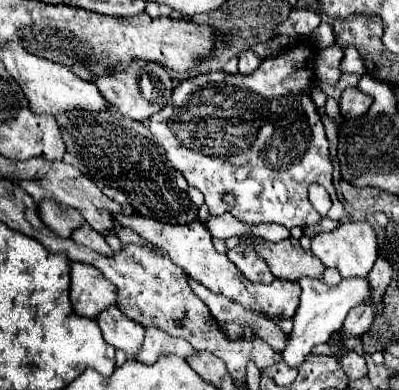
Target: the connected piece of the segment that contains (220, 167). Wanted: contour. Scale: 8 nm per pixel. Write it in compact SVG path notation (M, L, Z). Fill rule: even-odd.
M296 45L290 51L280 53L278 57L268 57L250 75L230 75L224 71L196 75L192 79L180 81L180 85L174 87L170 105L150 117L150 131L154 135L154 141L164 147L166 159L170 161L174 171L180 171L188 185L204 193L204 203L208 205L212 215L232 213L246 225L278 223L286 229L316 225L322 217L308 201L308 187L312 183L318 183L324 185L324 189L332 197L332 209L328 211L328 217L340 221L342 217L346 217L346 211L338 201L332 185L332 159L328 151L328 139L314 103L306 95L312 77L314 51L310 45ZM222 193L232 193L236 197L236 205L226 207L222 203Z

